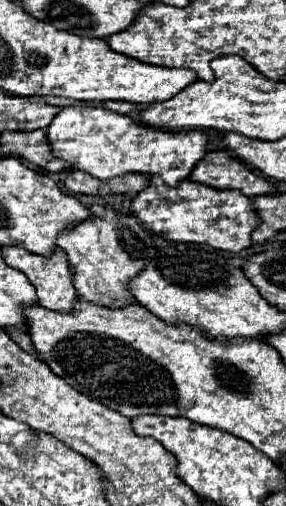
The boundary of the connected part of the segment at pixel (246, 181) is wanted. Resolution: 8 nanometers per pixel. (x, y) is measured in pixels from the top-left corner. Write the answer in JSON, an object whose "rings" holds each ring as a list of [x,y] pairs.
{"rings":[[[208,151],[188,175],[190,181],[214,189],[238,189],[248,197],[270,193],[270,183],[228,151]]]}

